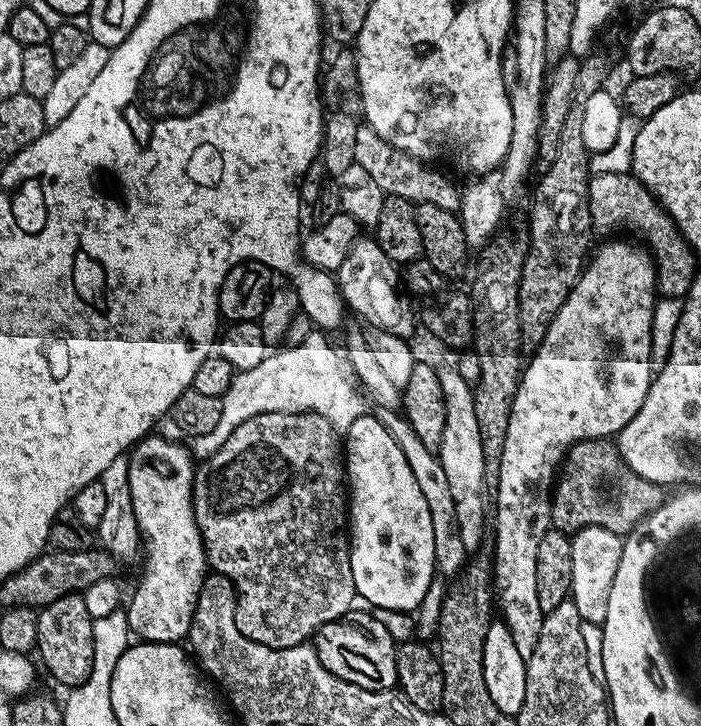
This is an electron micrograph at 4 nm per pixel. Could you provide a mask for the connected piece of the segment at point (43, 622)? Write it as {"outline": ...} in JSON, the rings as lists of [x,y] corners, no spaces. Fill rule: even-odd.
{"outline":[[[71,592],[45,608],[37,611],[36,648],[40,652],[39,663],[60,684],[75,686],[86,682],[92,670],[94,658],[91,614],[86,610],[86,602],[79,592]]]}

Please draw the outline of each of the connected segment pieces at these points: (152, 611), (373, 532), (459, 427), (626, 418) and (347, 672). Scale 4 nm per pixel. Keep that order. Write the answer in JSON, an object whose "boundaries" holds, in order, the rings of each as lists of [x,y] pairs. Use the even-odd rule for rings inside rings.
{"boundaries":[[[[149,434],[131,449],[128,456],[128,481],[130,482],[130,498],[134,506],[134,518],[136,519],[136,529],[140,532],[142,541],[142,556],[144,552],[144,573],[140,576],[140,581],[136,584],[136,589],[132,592],[132,597],[126,600],[126,615],[128,617],[129,633],[137,641],[150,644],[180,644],[188,635],[191,628],[191,618],[195,612],[195,604],[198,602],[199,590],[202,589],[203,580],[209,571],[208,557],[204,555],[204,543],[200,537],[200,531],[196,525],[196,519],[192,513],[192,478],[194,475],[194,459],[187,447],[183,443],[175,444],[172,440],[163,440],[157,434]]],[[[361,414],[357,420],[349,427],[348,432],[342,440],[342,455],[346,465],[346,488],[350,493],[348,501],[348,522],[350,525],[350,570],[354,574],[354,586],[356,595],[362,601],[376,610],[385,612],[411,613],[419,608],[422,598],[426,598],[426,590],[430,590],[430,582],[437,575],[436,559],[434,558],[434,525],[430,522],[430,510],[426,506],[426,498],[422,498],[422,490],[418,490],[418,482],[414,482],[414,473],[410,471],[410,462],[406,462],[406,454],[394,442],[394,438],[382,426],[382,422],[375,416]]],[[[455,365],[440,366],[437,372],[446,402],[446,426],[442,426],[438,455],[454,498],[454,514],[458,518],[462,546],[465,553],[471,554],[481,547],[480,539],[484,536],[484,475],[489,475],[490,469],[482,454],[482,434],[478,434],[478,418],[474,415],[473,387],[464,382]]],[[[612,240],[595,249],[590,263],[566,298],[562,310],[550,322],[546,338],[537,346],[532,360],[523,365],[520,384],[510,410],[506,446],[496,480],[496,548],[494,547],[494,596],[502,623],[510,630],[518,654],[527,658],[538,646],[545,612],[538,606],[538,582],[534,578],[536,551],[542,534],[551,525],[553,485],[564,456],[579,440],[603,440],[615,437],[638,414],[652,385],[650,358],[652,311],[656,308],[658,289],[656,265],[643,247],[635,248],[624,240]]],[[[353,610],[334,622],[326,622],[316,631],[314,647],[322,666],[326,666],[330,674],[354,686],[362,686],[364,692],[375,694],[397,687],[396,650],[398,644],[393,640],[390,630],[386,630],[386,626],[380,621],[379,615],[368,612]]]]}

